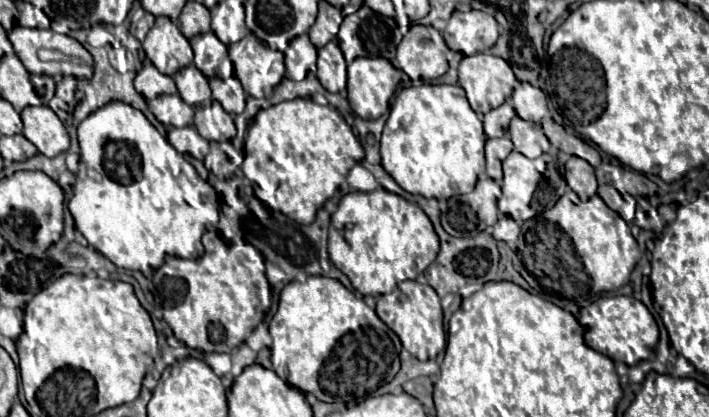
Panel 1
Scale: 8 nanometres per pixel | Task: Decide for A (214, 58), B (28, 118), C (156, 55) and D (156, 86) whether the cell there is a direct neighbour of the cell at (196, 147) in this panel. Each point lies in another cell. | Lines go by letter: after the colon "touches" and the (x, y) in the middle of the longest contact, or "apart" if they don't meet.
A: apart
B: apart
C: apart
D: apart

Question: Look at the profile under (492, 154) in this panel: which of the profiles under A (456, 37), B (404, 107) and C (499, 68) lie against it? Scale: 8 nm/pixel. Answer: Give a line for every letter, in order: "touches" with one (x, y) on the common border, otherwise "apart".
A: apart
B: touches (484, 154)
C: apart

